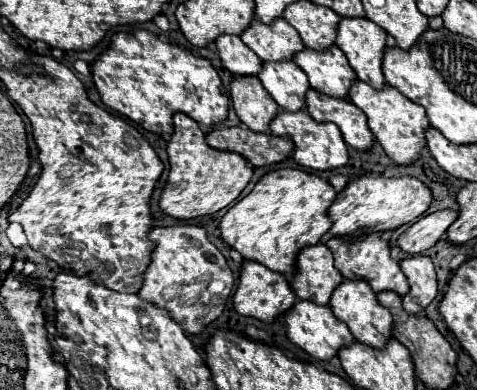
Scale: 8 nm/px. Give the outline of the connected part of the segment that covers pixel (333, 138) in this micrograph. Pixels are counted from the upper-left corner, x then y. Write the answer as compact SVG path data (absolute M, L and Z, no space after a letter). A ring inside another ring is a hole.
M306 110L300 112L280 112L272 124L270 124L270 132L274 136L288 136L294 142L294 162L302 168L310 168L310 170L318 170L318 172L326 172L326 170L336 170L342 168L348 162L348 146L344 144L344 138L338 130L338 126L334 124L318 124L310 118L310 114Z

